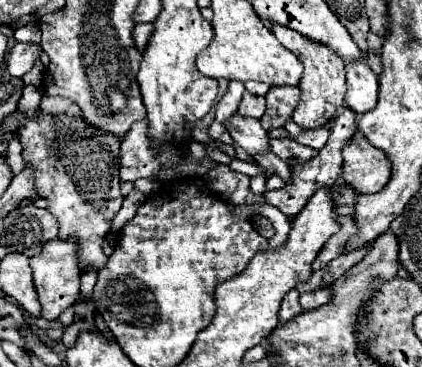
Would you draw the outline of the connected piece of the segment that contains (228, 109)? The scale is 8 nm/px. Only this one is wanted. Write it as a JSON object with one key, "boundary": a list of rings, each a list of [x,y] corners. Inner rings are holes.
{"boundary":[[[229,83],[229,89],[227,89],[225,97],[217,103],[217,121],[219,123],[225,123],[225,119],[229,121],[231,115],[237,113],[243,91],[245,91],[243,83]]]}

